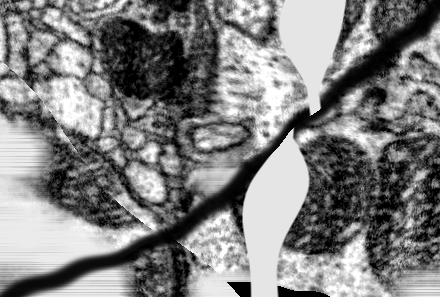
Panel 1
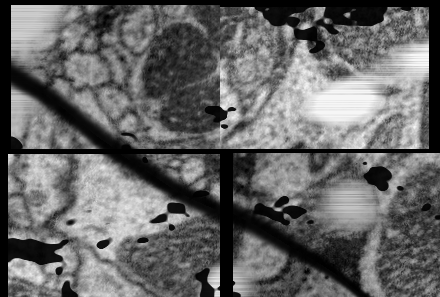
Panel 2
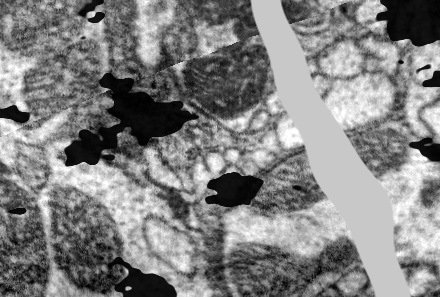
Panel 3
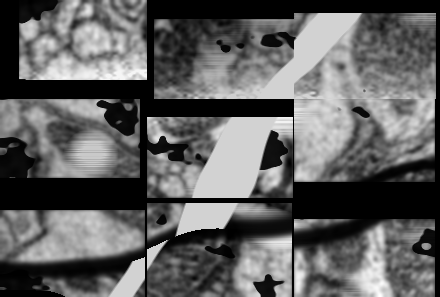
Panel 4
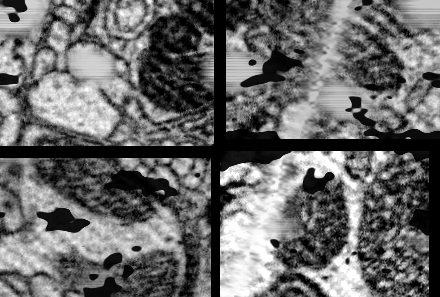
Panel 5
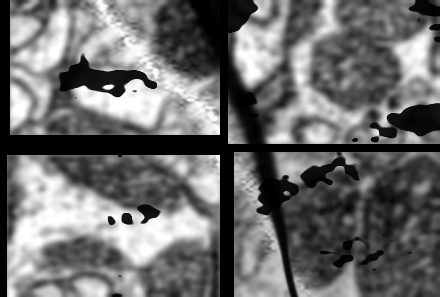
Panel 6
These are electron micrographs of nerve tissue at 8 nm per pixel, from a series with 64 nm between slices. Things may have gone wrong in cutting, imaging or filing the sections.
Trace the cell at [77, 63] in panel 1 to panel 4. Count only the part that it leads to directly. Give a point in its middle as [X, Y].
[88, 38]

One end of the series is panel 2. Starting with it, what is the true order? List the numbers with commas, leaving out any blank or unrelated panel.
2, 4, 5, 3, 6, 1

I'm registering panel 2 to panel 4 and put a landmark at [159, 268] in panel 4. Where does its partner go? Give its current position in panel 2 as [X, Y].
[165, 273]

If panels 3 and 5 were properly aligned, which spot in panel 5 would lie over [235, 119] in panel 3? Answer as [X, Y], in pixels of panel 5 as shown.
[164, 112]

